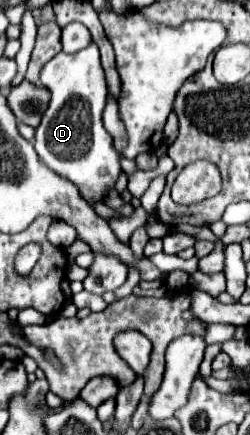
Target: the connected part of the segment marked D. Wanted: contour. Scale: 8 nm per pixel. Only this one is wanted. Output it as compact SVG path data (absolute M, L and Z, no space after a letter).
M92 42L78 54L58 52L50 62L44 64L40 82L48 86L52 94L34 138L34 148L40 160L50 170L76 184L82 198L90 204L106 202L106 196L114 188L122 168L118 152L112 146L112 136L102 126L102 110L106 106L108 90L104 86L104 70L100 66L98 46Z

